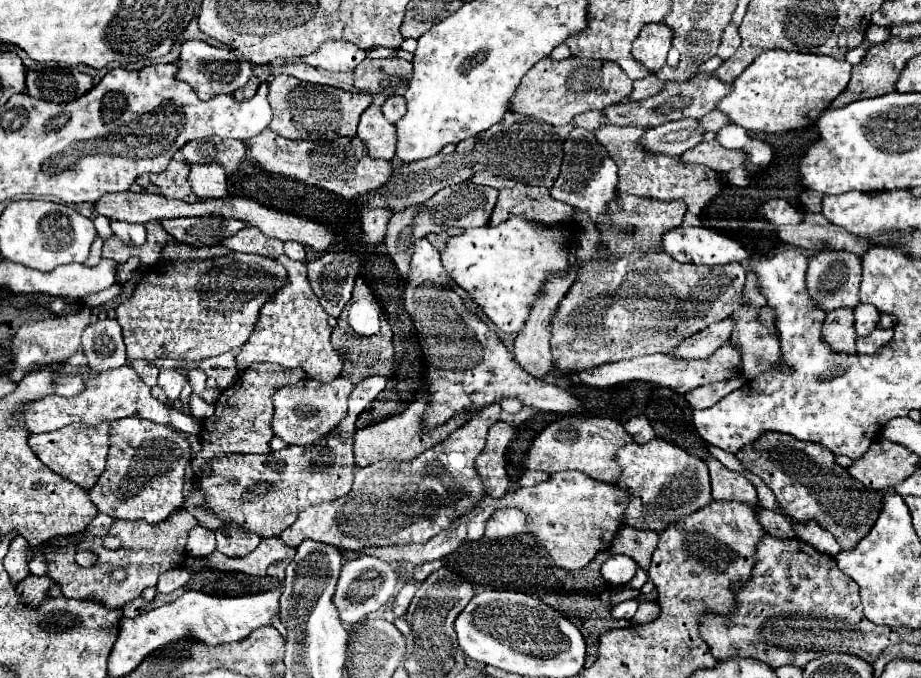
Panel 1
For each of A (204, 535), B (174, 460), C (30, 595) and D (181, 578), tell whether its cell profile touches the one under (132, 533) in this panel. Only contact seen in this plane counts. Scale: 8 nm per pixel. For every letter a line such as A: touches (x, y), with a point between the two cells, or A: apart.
A: touches (187, 538)
B: touches (147, 521)
C: touches (51, 578)
D: touches (167, 570)

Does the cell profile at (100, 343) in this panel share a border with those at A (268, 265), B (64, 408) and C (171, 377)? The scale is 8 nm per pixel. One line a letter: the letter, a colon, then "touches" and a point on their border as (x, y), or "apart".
A: touches (122, 339)
B: touches (112, 369)
C: apart

